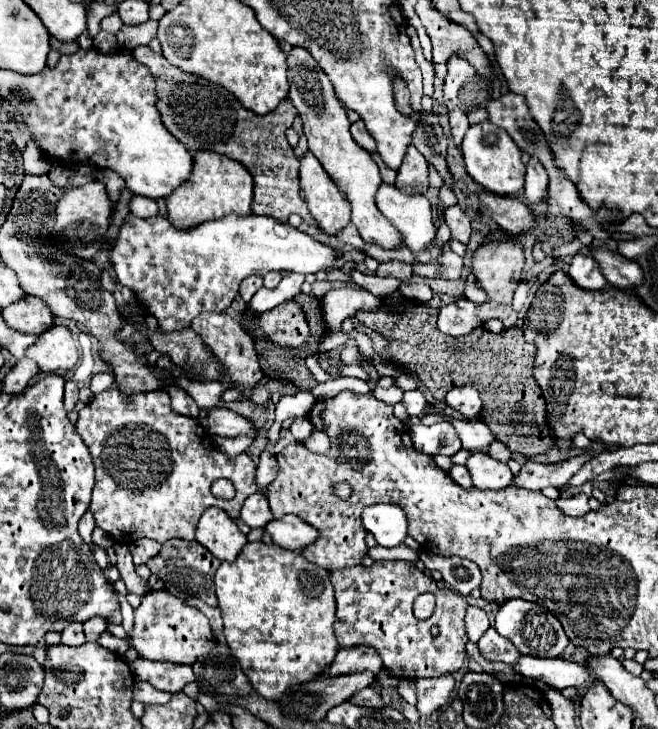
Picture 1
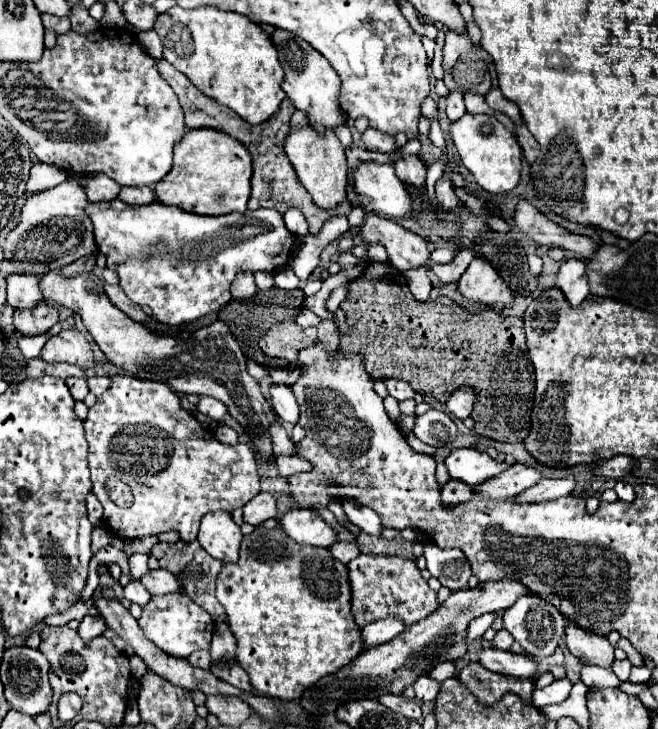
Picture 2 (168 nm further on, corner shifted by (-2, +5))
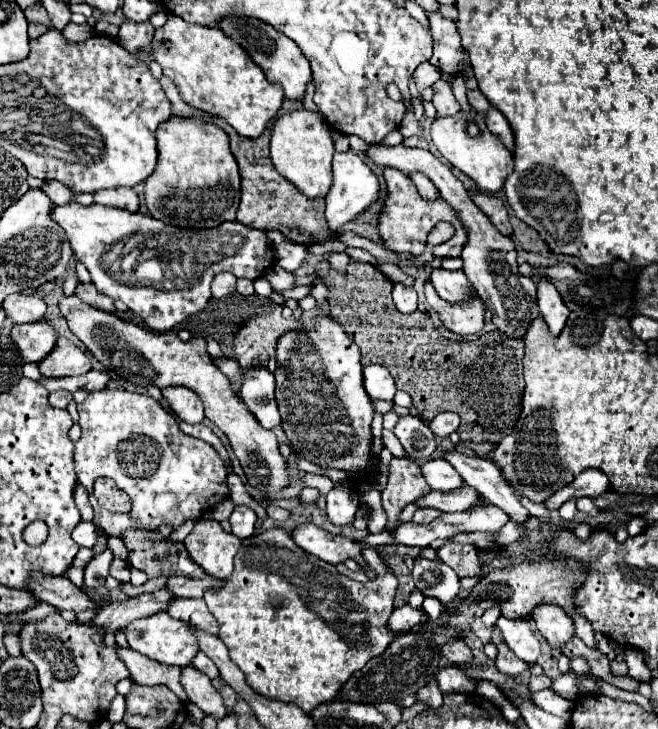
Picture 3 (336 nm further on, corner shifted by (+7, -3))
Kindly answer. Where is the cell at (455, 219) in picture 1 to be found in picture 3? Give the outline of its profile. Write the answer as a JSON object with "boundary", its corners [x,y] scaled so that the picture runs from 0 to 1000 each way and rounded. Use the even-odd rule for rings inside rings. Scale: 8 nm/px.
{"boundary":[[[622,239],[622,244],[628,247],[628,252],[634,255],[634,261],[637,261],[637,266],[643,269],[643,272],[649,272],[649,274],[667,274],[667,263],[664,263],[664,258],[658,255],[658,250],[649,244],[649,241],[643,241],[643,239]]]}

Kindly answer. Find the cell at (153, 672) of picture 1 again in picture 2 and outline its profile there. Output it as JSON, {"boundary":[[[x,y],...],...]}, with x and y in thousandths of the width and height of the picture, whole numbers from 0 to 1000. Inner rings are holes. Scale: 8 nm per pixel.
{"boundary":[[[301,892],[301,894],[292,894],[292,900],[286,900],[286,908],[295,911],[298,916],[319,919],[319,892]]]}

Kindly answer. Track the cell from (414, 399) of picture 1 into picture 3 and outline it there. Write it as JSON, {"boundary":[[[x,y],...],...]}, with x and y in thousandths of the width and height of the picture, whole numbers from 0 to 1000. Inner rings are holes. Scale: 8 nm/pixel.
{"boundary":[[[555,502],[552,505],[555,535],[564,549],[597,549],[603,529],[597,516],[582,502]]]}

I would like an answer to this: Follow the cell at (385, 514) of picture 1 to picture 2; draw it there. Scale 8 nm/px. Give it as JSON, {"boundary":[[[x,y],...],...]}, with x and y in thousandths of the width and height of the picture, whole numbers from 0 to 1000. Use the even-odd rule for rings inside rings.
{"boundary":[[[520,686],[520,697],[523,697],[529,713],[538,722],[544,722],[550,730],[559,730],[559,733],[578,733],[581,730],[581,711],[565,697],[547,694],[538,686]]]}

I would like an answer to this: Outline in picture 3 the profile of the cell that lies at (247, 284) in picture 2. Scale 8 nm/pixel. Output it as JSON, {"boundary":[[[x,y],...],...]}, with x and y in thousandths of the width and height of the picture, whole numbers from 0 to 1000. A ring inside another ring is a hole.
{"boundary":[[[339,373],[339,376],[330,376],[324,390],[321,390],[321,398],[324,398],[324,409],[345,409],[357,401],[357,387],[360,381],[348,373]]]}

